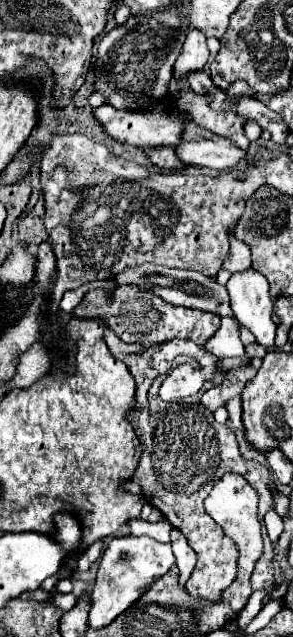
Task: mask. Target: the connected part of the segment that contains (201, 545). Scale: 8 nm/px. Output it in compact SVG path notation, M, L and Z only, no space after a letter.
M109 327L105 329L105 341L111 349L111 353L123 361L129 371L135 377L137 383L137 409L129 415L129 421L141 439L143 445L143 455L139 461L139 467L133 475L133 481L141 485L143 497L147 503L157 507L165 519L183 531L187 537L189 545L193 551L199 555L199 561L185 583L187 591L193 597L201 597L207 601L217 601L219 595L231 585L231 581L237 575L237 559L239 559L239 549L233 539L229 539L221 527L211 519L211 515L203 509L203 499L209 495L211 487L225 475L225 473L237 473L249 481L251 487L259 493L259 517L275 507L273 501L273 491L277 489L275 479L267 467L263 467L257 461L245 461L239 453L237 441L233 431L227 425L219 425L213 419L213 413L209 413L201 403L169 403L167 411L151 415L149 413L149 401L147 401L147 391L153 383L153 379L159 377L159 373L169 371L169 363L177 355L187 355L195 359L199 365L215 365L217 357L211 355L205 347L195 345L191 339L171 339L161 345L127 345L123 343L115 331Z

